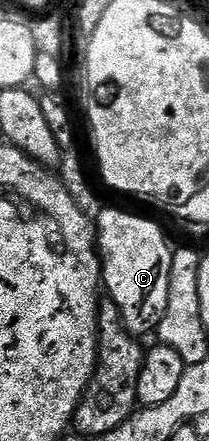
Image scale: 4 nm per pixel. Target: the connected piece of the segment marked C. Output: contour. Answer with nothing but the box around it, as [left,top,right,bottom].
[96,208,172,335]

